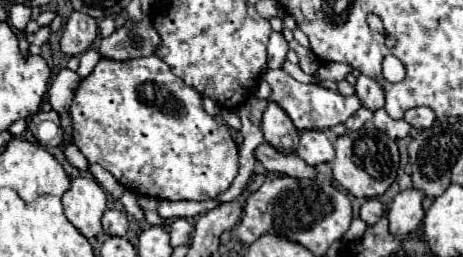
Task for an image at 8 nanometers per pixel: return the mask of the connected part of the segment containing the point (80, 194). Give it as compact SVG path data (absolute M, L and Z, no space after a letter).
M87 175L73 179L71 189L63 195L65 217L75 225L75 229L89 241L103 235L101 217L107 209L107 195L103 187Z

